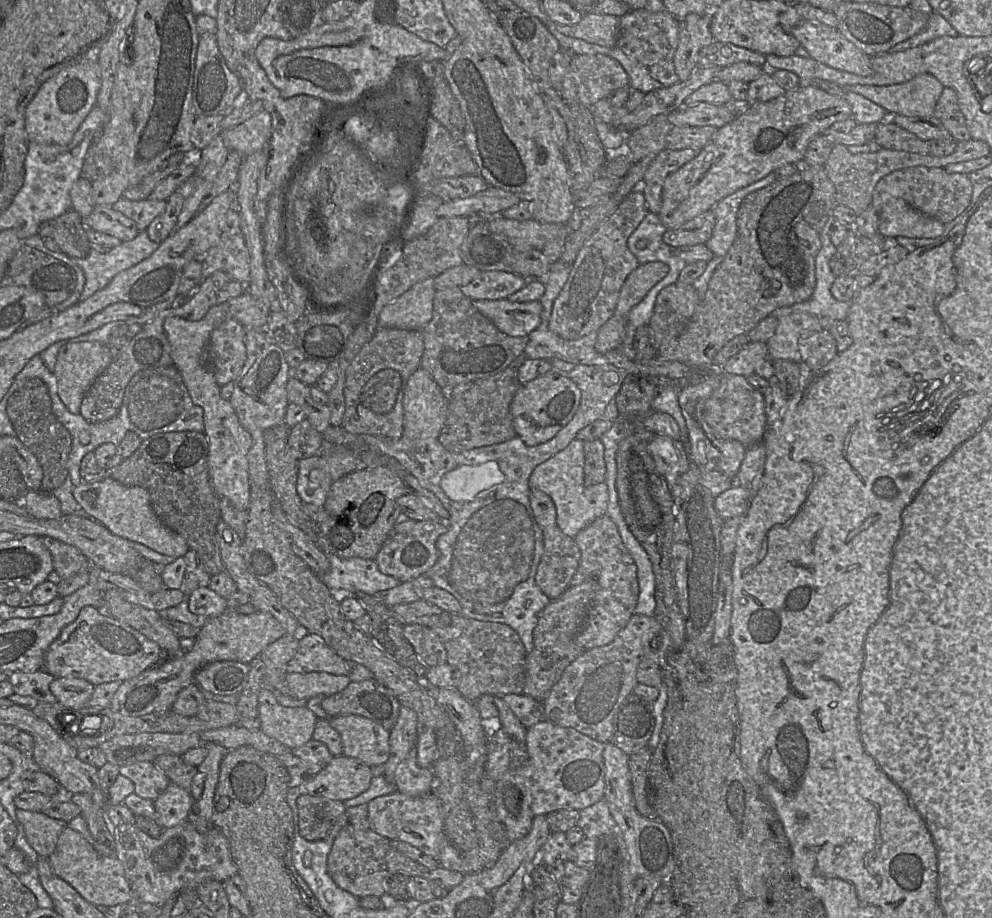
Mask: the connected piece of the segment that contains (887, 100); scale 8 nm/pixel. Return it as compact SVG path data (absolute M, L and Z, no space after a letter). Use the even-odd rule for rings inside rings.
M924 73L917 75L910 81L887 86L873 85L838 85L825 80L813 80L807 82L827 93L843 98L845 92L854 92L860 94L874 103L882 106L891 115L902 115L907 117L930 117L933 116L936 104L945 88L945 86L932 74Z

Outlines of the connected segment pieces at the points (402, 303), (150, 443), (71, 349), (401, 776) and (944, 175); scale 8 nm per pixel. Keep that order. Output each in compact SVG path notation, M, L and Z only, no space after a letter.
M434 278L416 283L381 310L378 328L422 330L432 319L435 293Z
M203 432L159 433L142 440L138 449L116 467L102 470L104 478L147 489L156 516L185 538L189 548L198 553L206 571L213 576L224 571L225 565L217 540L217 524L222 519L220 497L210 478L208 450Z
M96 341L71 342L61 347L54 374L57 379L58 394L67 409L73 414L80 413L84 395L112 362L112 352L105 344Z
M416 746L398 765L394 774L394 786L397 791L410 797L420 797L432 793L434 774L430 768L417 764Z
M915 166L894 171L879 180L871 205L878 212L892 199L901 198L926 216L944 224L964 213L970 206L973 185L970 177L962 173L949 173L945 168Z

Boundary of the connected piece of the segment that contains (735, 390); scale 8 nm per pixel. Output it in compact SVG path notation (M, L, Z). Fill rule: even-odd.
M725 372L719 386L704 404L703 417L715 437L739 441L747 449L763 442L768 428L764 394L755 389L745 376Z

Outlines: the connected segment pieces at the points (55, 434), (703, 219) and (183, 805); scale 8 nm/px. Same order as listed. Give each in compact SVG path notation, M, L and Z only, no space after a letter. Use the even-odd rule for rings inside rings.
M37 377L25 380L10 396L6 411L16 436L37 457L42 468L40 491L51 493L64 483L68 475L67 461L72 448L72 436L52 411L52 400L46 383Z
M711 209L677 228L667 230L662 239L664 243L674 248L705 244L712 236L714 225L715 216Z
M171 782L154 801L156 822L163 829L168 829L188 821L193 803L189 791Z

